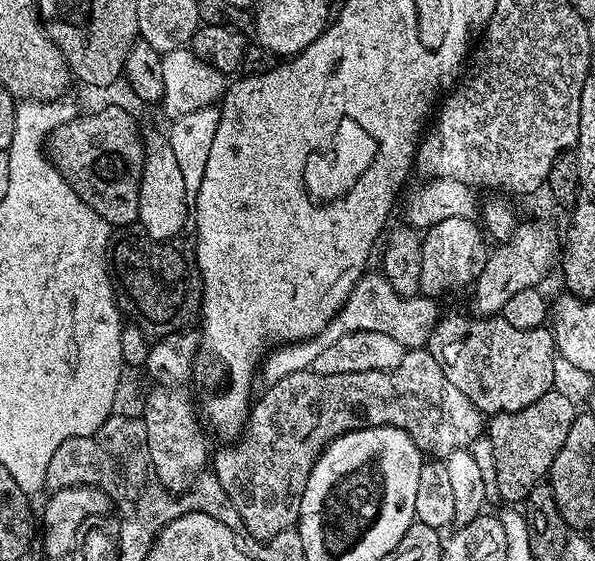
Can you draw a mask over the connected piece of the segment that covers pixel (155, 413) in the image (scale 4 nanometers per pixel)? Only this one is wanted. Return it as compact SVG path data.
M156 386L144 400L142 419L156 477L160 479L160 484L166 491L183 494L191 487L193 480L205 471L209 463L209 433L202 427L197 409L193 405L191 408L187 398L176 388L179 387Z

